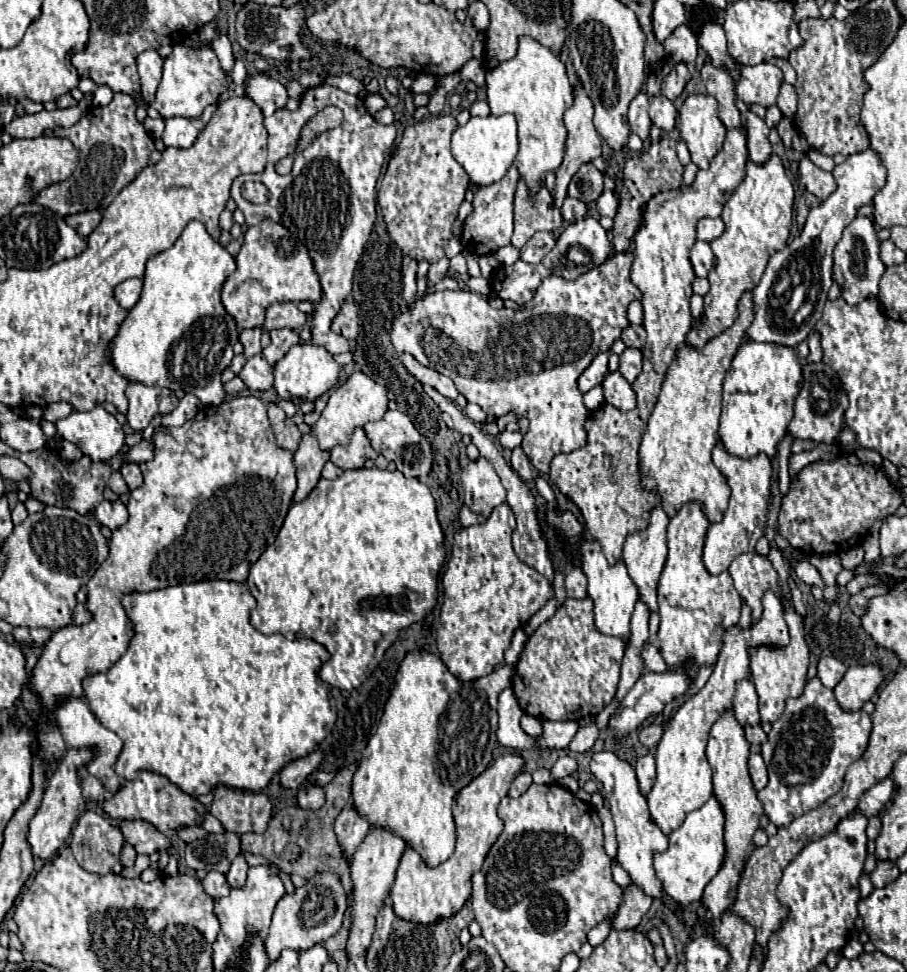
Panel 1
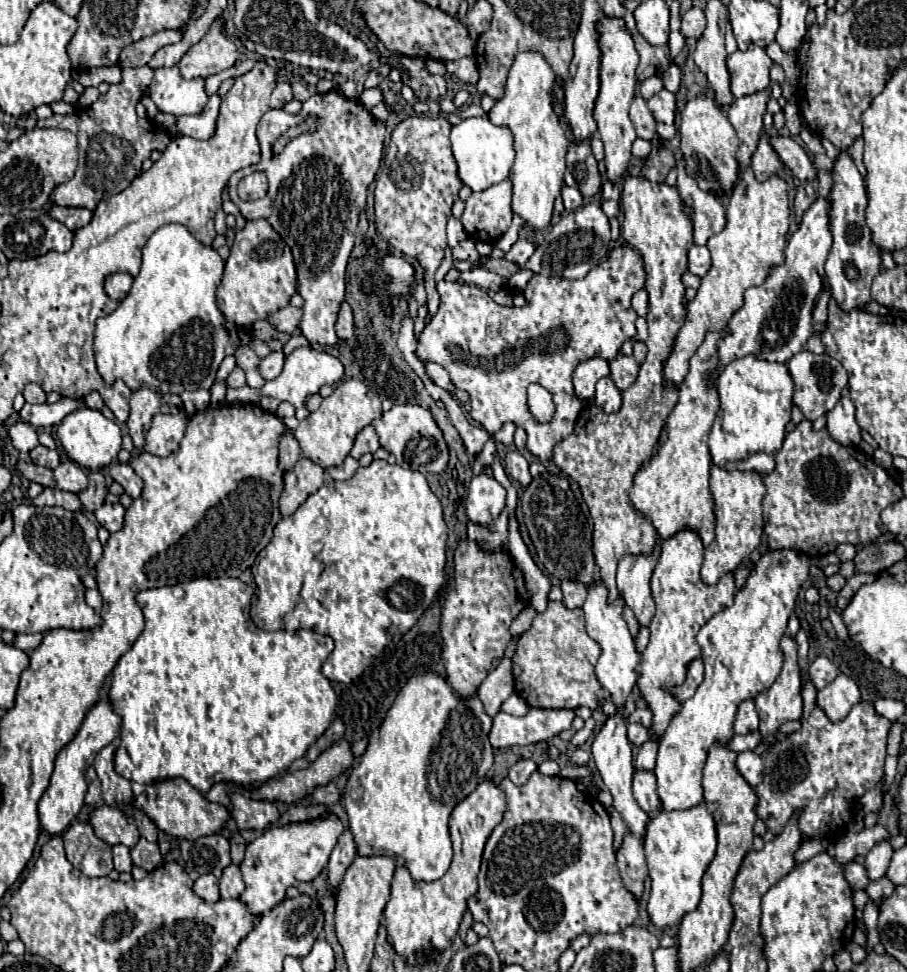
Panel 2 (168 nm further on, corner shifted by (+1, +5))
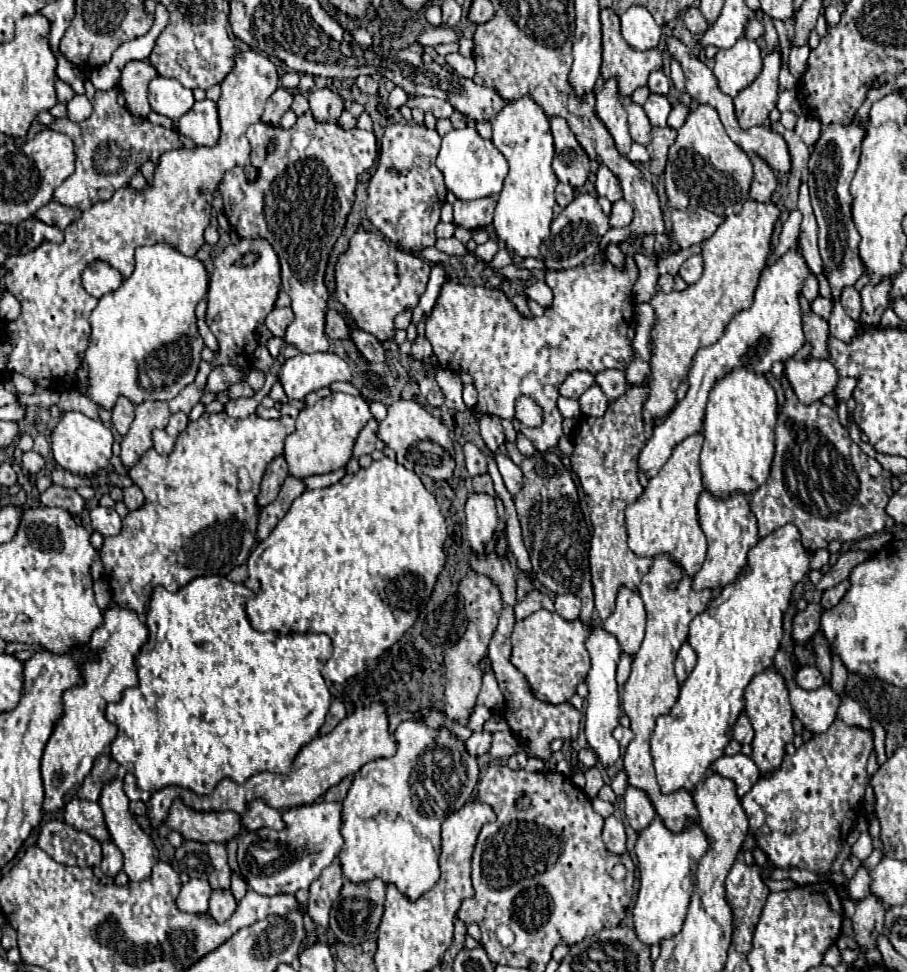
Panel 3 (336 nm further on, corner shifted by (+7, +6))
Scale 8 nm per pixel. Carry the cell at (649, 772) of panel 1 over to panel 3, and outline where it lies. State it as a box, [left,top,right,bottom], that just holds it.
[624,787,656,833]

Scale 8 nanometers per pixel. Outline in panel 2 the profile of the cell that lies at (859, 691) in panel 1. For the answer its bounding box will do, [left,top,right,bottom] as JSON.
[816,674,860,722]

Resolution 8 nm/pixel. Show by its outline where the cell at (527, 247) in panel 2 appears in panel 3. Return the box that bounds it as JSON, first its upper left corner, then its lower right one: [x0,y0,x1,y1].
[490,247,512,269]

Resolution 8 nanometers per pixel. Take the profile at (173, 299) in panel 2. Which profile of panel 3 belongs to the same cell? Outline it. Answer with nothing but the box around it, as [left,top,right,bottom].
[84,243,206,409]

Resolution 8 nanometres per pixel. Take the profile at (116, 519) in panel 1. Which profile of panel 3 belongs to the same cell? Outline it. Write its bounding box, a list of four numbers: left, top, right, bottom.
[90,507,122,537]

